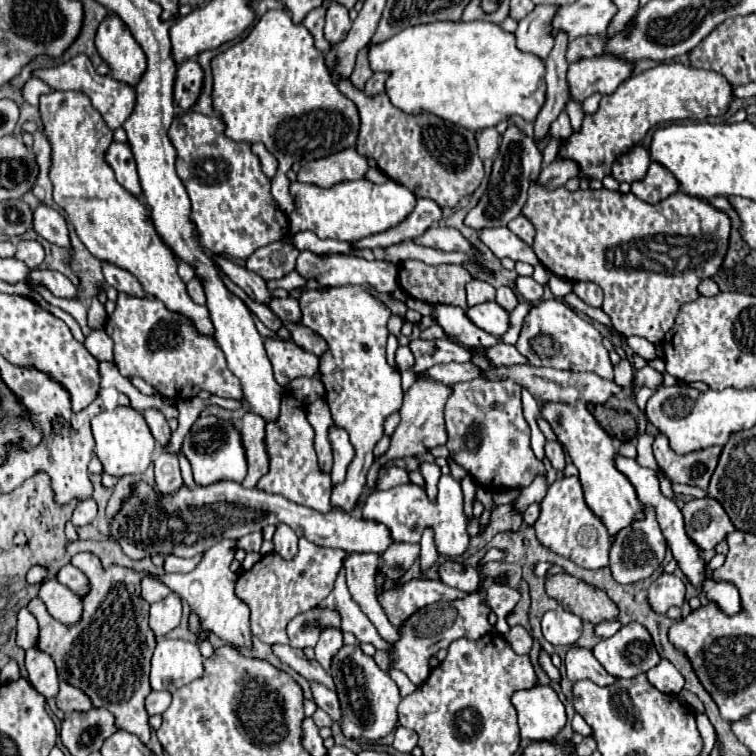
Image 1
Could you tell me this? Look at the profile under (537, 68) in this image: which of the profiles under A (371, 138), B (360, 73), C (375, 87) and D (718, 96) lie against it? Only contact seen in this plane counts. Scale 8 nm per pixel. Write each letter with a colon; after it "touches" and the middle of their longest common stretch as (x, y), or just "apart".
A: touches (427, 112)
B: touches (368, 60)
C: touches (386, 79)
D: apart

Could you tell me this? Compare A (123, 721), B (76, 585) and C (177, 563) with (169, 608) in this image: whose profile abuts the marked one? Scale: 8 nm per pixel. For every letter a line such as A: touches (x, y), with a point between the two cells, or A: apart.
A: touches (149, 623)
B: apart
C: apart

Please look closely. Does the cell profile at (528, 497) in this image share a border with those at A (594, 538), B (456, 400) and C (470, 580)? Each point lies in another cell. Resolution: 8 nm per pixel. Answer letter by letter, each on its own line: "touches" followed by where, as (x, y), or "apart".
A: touches (544, 494)
B: touches (532, 481)
C: apart

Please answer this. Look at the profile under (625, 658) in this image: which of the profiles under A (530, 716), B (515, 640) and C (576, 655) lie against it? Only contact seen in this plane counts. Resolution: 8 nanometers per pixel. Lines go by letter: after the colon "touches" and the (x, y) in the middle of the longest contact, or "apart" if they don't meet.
A: apart
B: apart
C: touches (602, 665)

